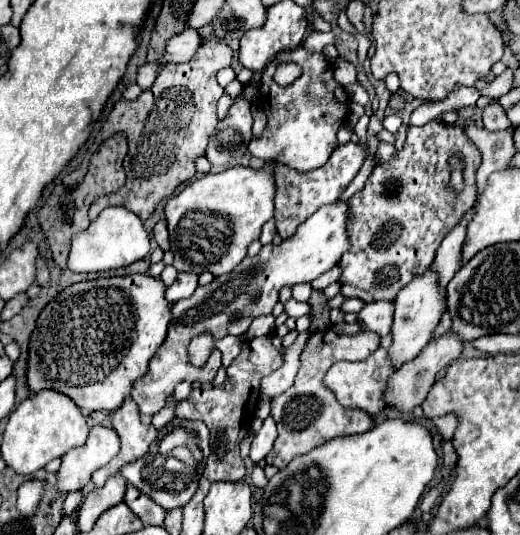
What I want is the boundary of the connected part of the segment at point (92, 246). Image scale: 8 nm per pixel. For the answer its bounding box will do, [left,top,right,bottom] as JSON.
[68,208,150,272]

